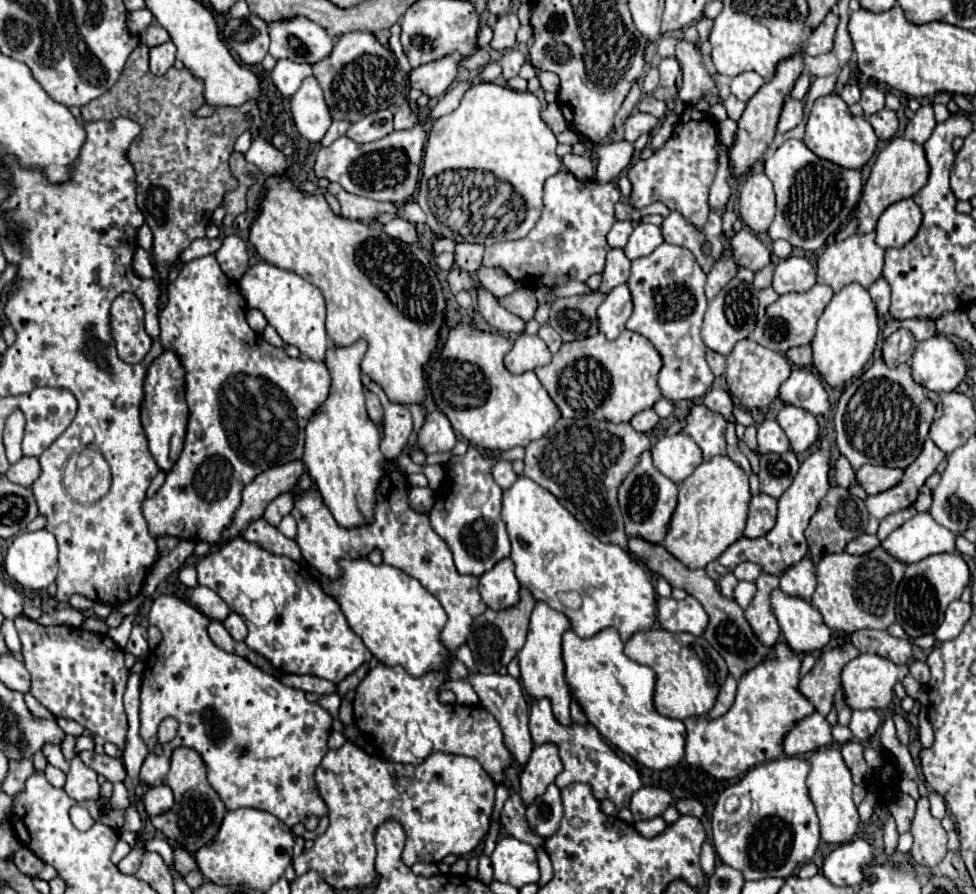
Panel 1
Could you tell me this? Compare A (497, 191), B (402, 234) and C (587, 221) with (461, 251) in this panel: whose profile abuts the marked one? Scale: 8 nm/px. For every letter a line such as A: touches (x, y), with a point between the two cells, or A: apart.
A: touches (472, 243)
B: apart
C: touches (482, 256)

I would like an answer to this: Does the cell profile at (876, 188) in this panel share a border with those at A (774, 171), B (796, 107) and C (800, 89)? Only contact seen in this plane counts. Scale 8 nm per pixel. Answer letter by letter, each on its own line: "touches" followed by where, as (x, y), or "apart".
A: touches (860, 197)
B: apart
C: apart

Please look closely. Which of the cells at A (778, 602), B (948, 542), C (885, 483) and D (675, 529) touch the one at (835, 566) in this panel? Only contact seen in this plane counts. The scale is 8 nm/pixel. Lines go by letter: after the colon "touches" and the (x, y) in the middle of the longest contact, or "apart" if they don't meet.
A: touches (821, 616)
B: touches (892, 555)
C: apart
D: apart

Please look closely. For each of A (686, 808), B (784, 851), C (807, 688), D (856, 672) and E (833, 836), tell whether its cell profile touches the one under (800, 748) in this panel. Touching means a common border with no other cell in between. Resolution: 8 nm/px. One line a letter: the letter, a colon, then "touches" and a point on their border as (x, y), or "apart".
A: apart
B: touches (795, 755)
C: touches (820, 713)
D: apart
E: touches (821, 747)

